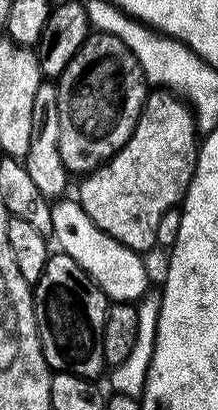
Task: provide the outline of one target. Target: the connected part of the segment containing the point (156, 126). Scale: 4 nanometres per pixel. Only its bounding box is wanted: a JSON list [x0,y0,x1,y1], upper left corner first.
[75,88,198,252]

